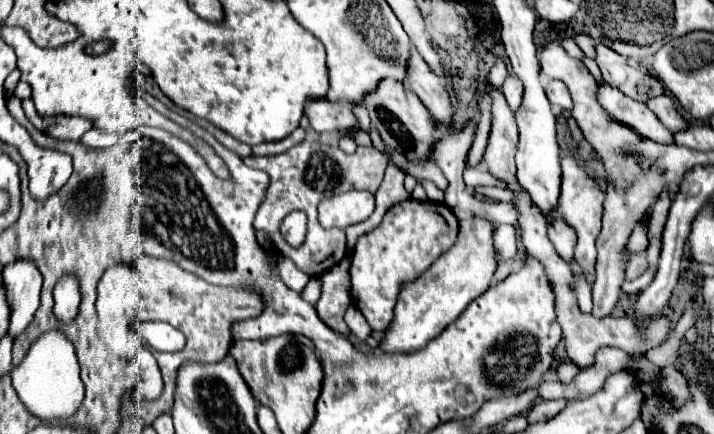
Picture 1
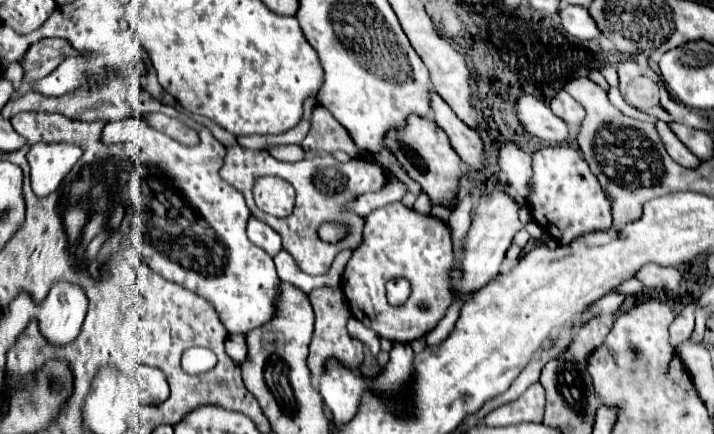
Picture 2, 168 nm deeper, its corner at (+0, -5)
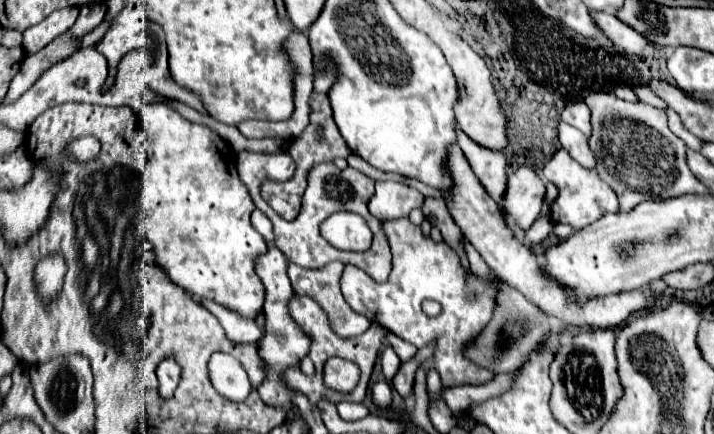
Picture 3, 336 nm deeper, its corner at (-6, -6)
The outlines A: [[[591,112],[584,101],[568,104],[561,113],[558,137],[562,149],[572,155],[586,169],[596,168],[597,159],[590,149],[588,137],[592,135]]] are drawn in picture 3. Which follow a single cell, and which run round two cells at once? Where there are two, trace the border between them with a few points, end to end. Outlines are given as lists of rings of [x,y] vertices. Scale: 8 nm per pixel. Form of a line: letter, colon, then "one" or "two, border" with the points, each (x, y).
A: two, border (560, 121), (562, 120), (576, 127), (587, 138)

